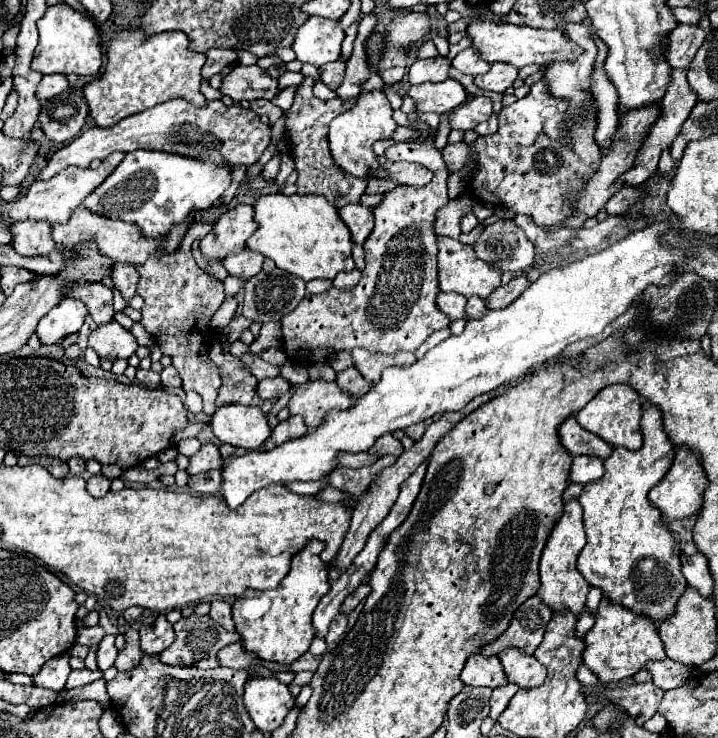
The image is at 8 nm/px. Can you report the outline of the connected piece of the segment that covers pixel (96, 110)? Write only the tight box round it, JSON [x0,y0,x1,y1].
[83,26,207,128]

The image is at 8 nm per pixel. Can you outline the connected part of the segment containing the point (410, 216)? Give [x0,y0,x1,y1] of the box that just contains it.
[283,138,451,366]

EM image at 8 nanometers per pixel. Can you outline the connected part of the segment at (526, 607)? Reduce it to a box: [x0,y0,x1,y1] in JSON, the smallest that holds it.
[481,594,551,656]

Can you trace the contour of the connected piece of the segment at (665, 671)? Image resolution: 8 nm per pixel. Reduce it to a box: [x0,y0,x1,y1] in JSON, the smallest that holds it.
[645,658,693,690]

